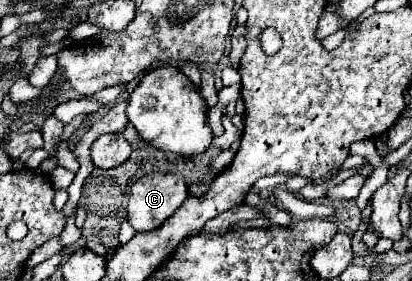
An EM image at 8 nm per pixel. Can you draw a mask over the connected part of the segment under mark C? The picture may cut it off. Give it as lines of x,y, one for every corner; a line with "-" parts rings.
150,174
132,184
128,202
128,220
134,232
160,228
188,198
180,174

